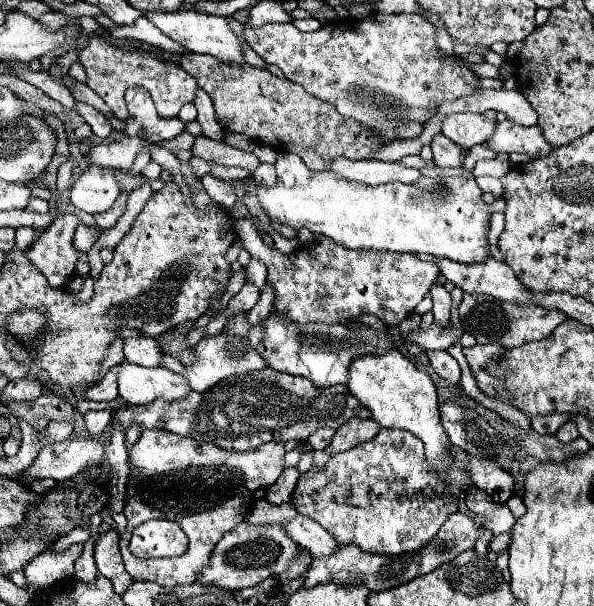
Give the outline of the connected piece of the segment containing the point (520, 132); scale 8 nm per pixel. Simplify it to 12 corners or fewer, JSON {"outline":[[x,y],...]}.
{"outline":[[497,123],[487,147],[497,153],[543,157],[551,145],[537,125]]}

